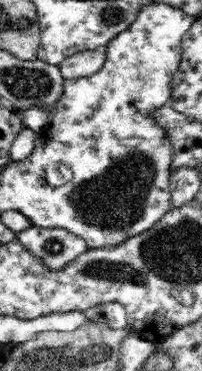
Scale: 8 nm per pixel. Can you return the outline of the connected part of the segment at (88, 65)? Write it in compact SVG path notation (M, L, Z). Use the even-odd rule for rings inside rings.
M105 48L94 49L94 51L80 51L80 53L74 53L74 55L64 58L58 65L62 77L65 80L74 80L98 73L106 59L106 52L104 51Z

